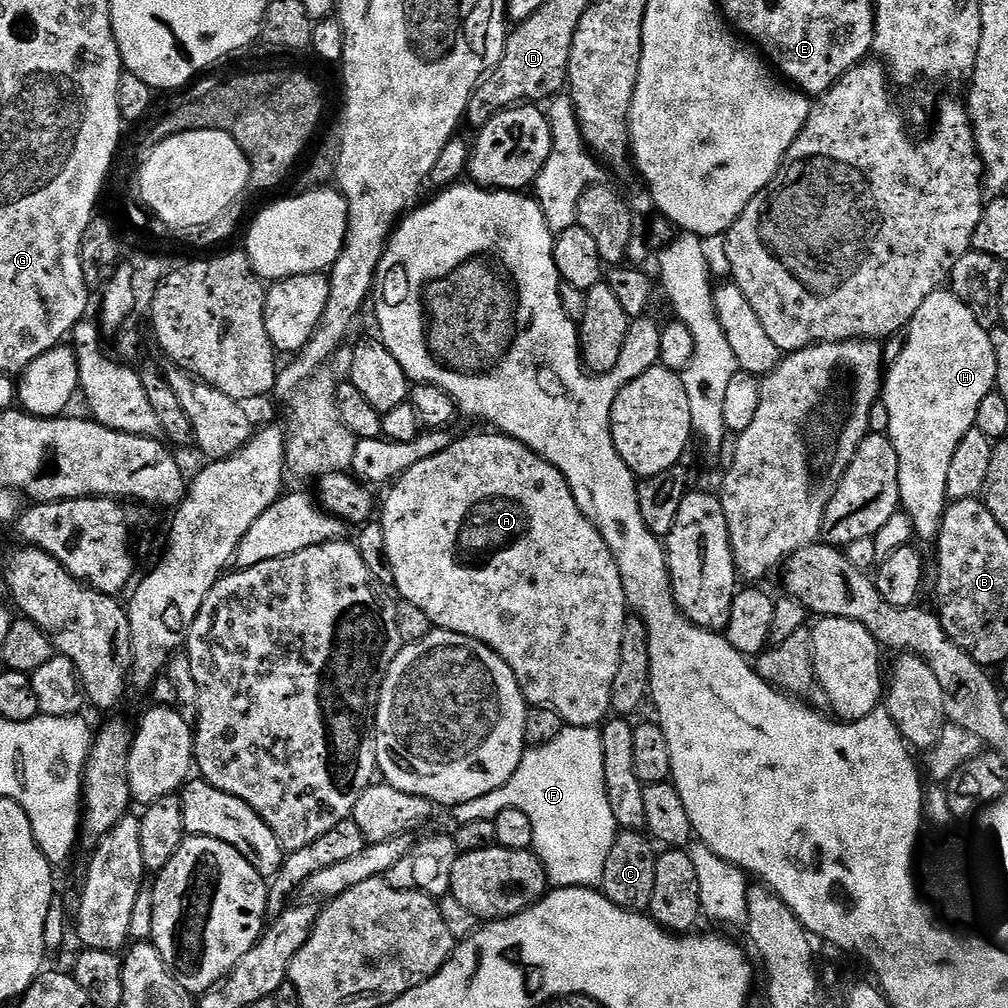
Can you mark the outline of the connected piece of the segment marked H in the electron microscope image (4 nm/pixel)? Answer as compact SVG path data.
M938 290L918 306L918 314L908 323L908 338L901 357L886 368L882 385L882 406L889 414L888 441L898 450L898 484L900 503L907 512L916 531L915 539L935 541L940 535L944 511L950 503L946 477L958 442L975 428L978 406L982 398L996 387L998 362L989 329L978 326L978 318L950 290Z

